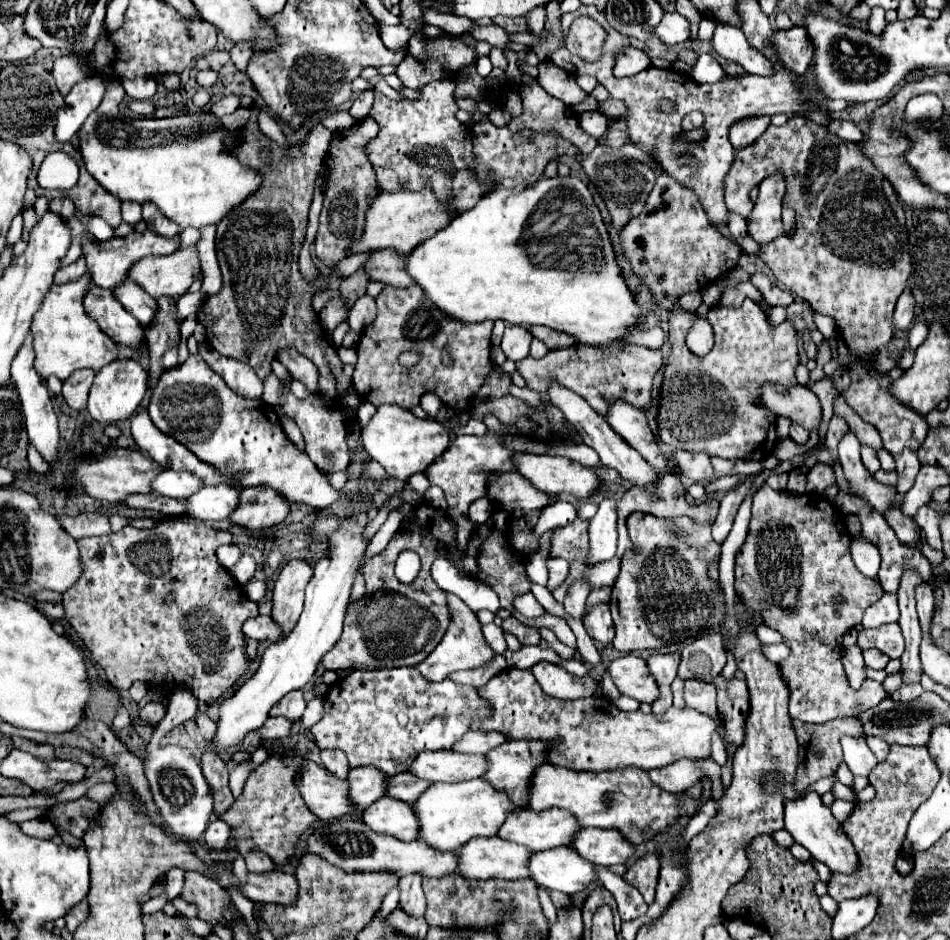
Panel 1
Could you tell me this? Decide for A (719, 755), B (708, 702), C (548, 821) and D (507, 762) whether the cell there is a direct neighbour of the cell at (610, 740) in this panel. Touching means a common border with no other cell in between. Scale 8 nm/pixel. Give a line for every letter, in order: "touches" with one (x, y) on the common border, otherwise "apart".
A: touches (710, 743)
B: touches (702, 712)
C: apart
D: touches (528, 739)

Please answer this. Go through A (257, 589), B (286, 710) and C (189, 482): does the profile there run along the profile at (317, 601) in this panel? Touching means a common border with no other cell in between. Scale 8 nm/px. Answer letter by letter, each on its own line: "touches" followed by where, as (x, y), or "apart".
A: apart
B: touches (282, 698)
C: apart

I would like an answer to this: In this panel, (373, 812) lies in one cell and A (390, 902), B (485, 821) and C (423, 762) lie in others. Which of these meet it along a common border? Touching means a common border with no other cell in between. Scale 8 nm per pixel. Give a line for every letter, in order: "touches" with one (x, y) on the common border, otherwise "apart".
A: apart
B: touches (416, 819)
C: apart

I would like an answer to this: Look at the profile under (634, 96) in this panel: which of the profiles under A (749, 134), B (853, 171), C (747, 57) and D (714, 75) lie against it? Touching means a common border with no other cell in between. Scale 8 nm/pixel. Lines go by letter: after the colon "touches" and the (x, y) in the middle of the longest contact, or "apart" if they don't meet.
A: touches (738, 120)
B: touches (724, 189)
C: touches (765, 76)
D: touches (705, 83)

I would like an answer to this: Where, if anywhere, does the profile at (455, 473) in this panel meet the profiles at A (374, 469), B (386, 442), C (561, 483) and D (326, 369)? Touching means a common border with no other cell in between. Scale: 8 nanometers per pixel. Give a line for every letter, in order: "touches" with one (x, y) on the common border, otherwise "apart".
A: apart
B: touches (439, 455)
C: touches (512, 461)
D: apart

